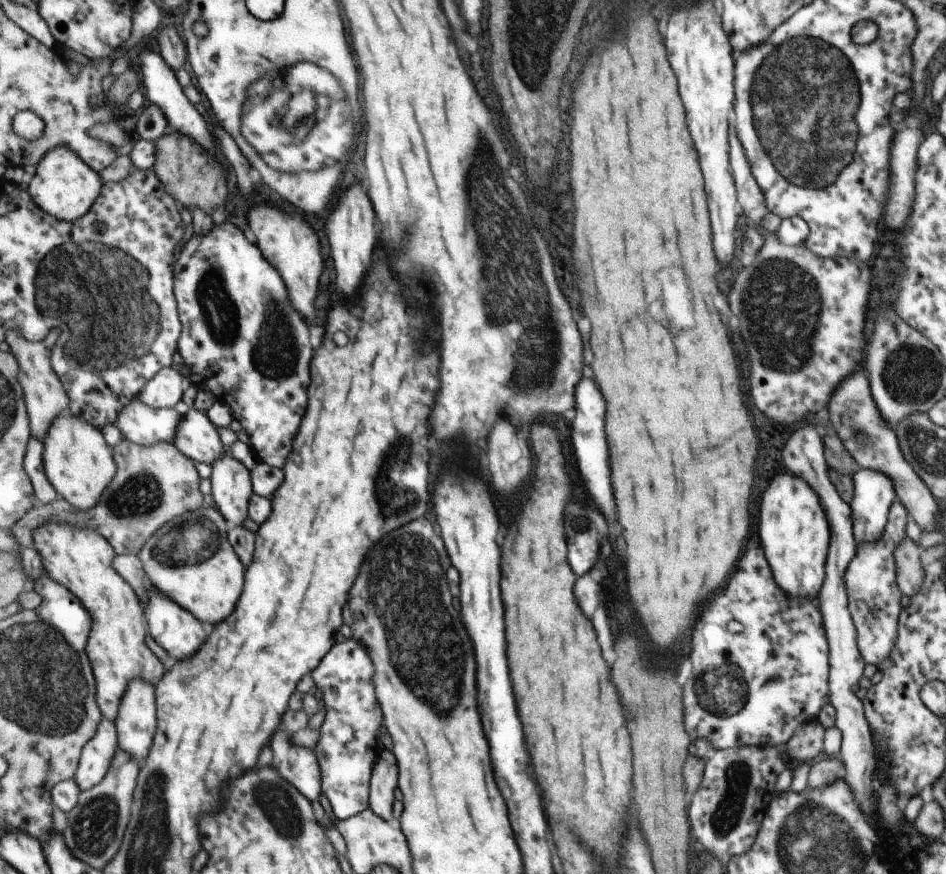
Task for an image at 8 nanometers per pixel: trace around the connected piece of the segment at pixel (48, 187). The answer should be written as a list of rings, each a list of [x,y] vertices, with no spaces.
[[[59,145],[41,159],[28,191],[43,210],[58,219],[71,222],[84,217],[92,209],[104,186],[100,171],[89,166],[71,147]]]

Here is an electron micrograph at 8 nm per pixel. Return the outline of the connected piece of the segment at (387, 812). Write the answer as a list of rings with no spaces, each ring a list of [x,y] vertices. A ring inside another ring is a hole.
[[[383,750],[377,757],[372,772],[370,809],[395,827],[401,827],[399,819],[393,814],[395,790],[399,788],[399,766],[391,750]]]

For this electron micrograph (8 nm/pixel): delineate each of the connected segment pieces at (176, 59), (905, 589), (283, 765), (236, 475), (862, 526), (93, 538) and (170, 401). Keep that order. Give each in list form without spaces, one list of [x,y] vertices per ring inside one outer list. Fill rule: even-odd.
[[[165,25],[157,35],[157,50],[176,72],[181,66],[188,66],[188,48],[175,25]]]
[[[905,538],[896,547],[897,587],[907,598],[919,590],[919,584],[923,580],[924,572],[919,560],[919,550],[909,538]]]
[[[277,730],[273,736],[275,766],[283,778],[287,778],[309,800],[318,801],[322,789],[322,768],[312,747],[299,746],[292,741],[293,734],[287,730]]]
[[[229,451],[211,465],[211,497],[230,523],[242,525],[254,493],[252,471]]]
[[[863,468],[852,476],[853,498],[849,502],[855,545],[875,542],[883,534],[889,506],[895,498],[893,482],[877,472]]]
[[[47,523],[34,530],[34,546],[36,552],[42,557],[43,568],[47,574],[74,595],[77,595],[88,611],[92,614],[92,633],[88,640],[88,654],[91,658],[92,668],[97,670],[97,700],[105,718],[115,721],[120,712],[120,704],[128,682],[135,677],[143,677],[156,684],[167,673],[165,664],[151,652],[145,644],[147,638],[148,619],[145,616],[144,606],[137,596],[135,589],[127,582],[113,566],[117,556],[113,545],[99,532],[93,529],[75,527],[68,523]]]
[[[177,366],[165,367],[148,382],[137,399],[155,408],[173,408],[184,400],[186,387],[187,378]]]

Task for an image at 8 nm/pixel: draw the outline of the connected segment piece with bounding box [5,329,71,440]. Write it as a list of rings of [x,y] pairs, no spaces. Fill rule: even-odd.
[[[10,330],[6,334],[6,342],[10,350],[16,355],[17,362],[20,363],[19,379],[24,386],[24,393],[28,406],[29,420],[32,427],[32,436],[44,440],[49,432],[52,422],[61,413],[67,413],[71,405],[71,399],[64,386],[63,379],[56,373],[52,365],[53,351],[55,350],[61,334],[59,330],[52,330],[45,339],[40,341],[30,341],[21,334],[21,331]]]

